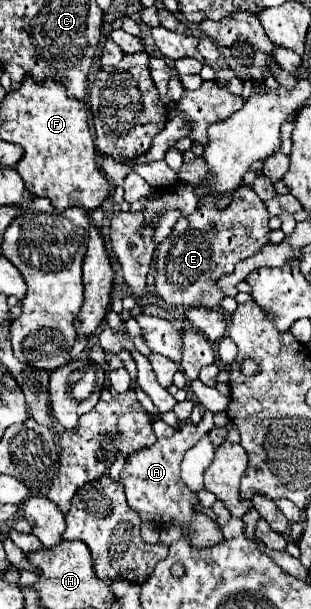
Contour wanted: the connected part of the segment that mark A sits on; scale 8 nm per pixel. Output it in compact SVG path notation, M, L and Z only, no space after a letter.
M206 410L200 424L186 422L176 430L176 434L172 438L158 438L152 446L136 450L134 454L130 454L130 458L126 458L126 466L120 476L120 480L124 484L128 506L134 512L138 512L138 516L144 524L154 524L158 528L178 526L184 534L184 538L196 548L214 546L224 540L220 526L214 524L206 514L202 514L194 508L196 504L200 504L200 500L184 484L184 480L180 476L180 462L182 462L186 450L190 450L200 438L204 438L214 428L212 416L214 414L210 414L210 411Z

